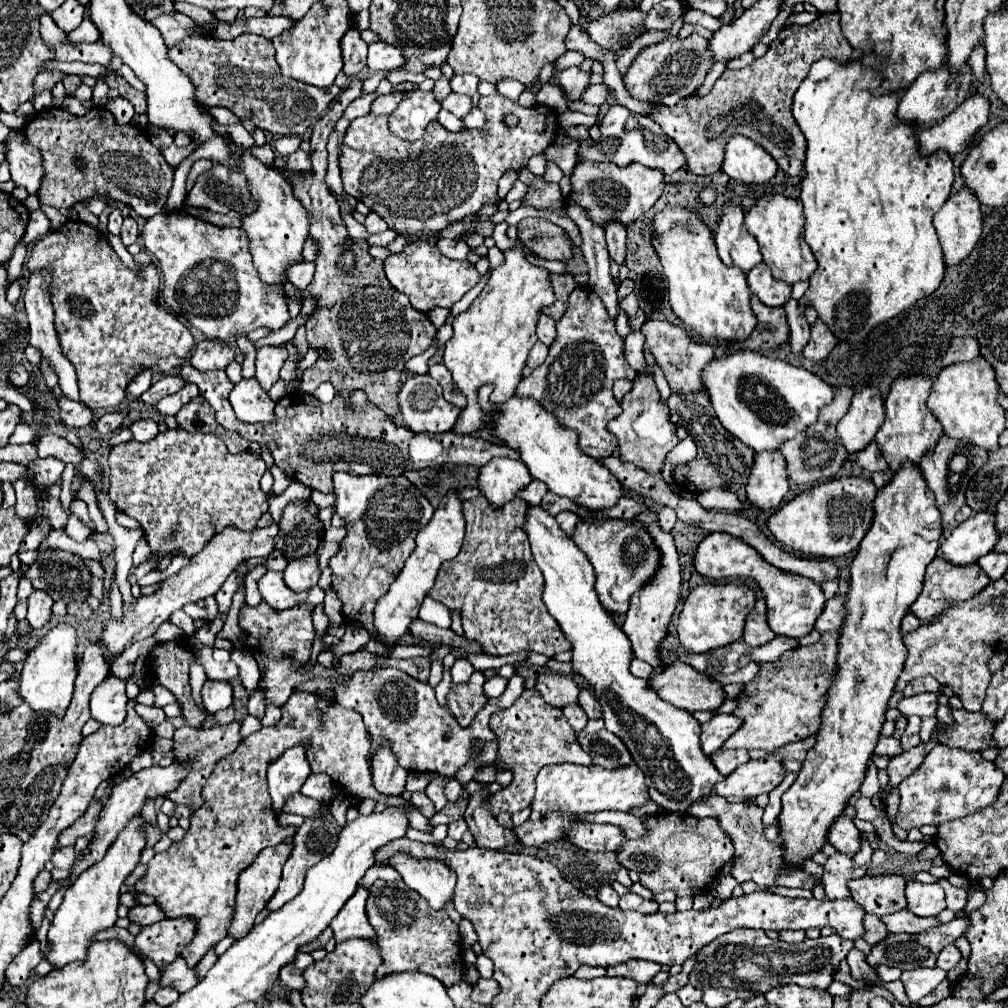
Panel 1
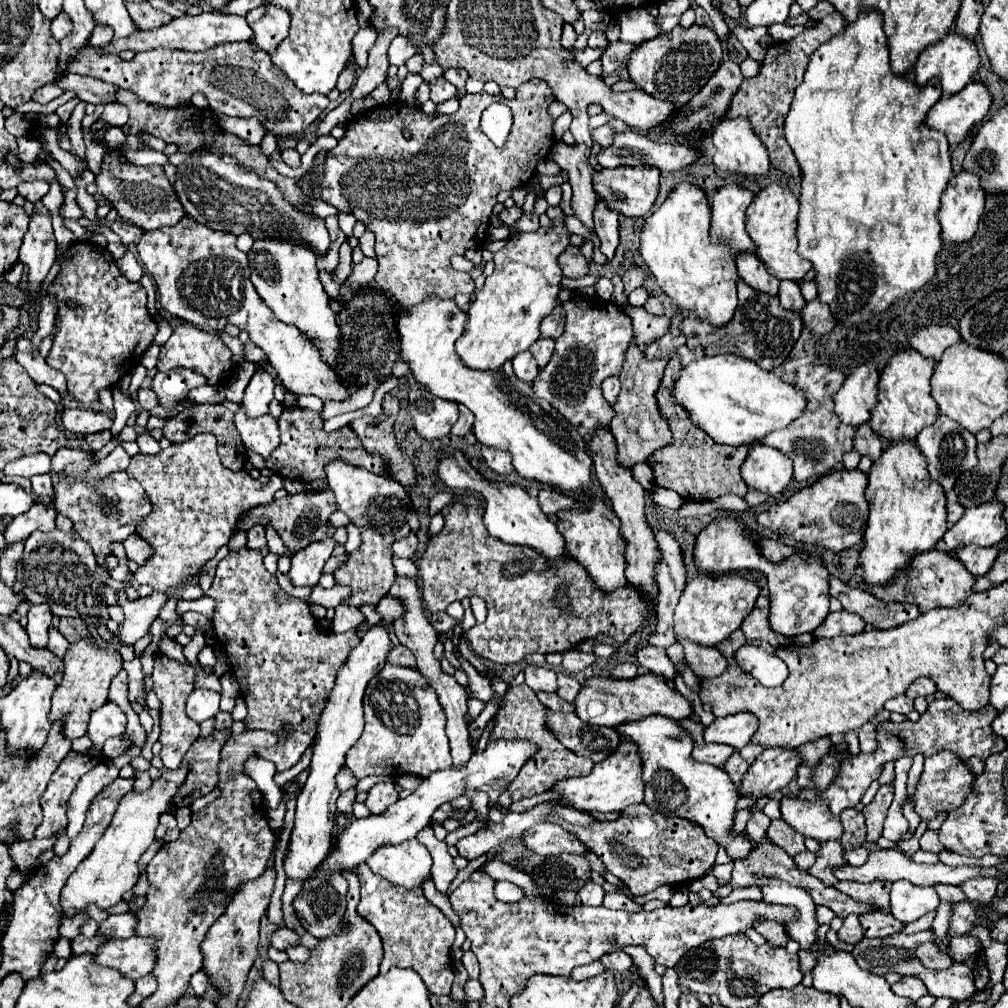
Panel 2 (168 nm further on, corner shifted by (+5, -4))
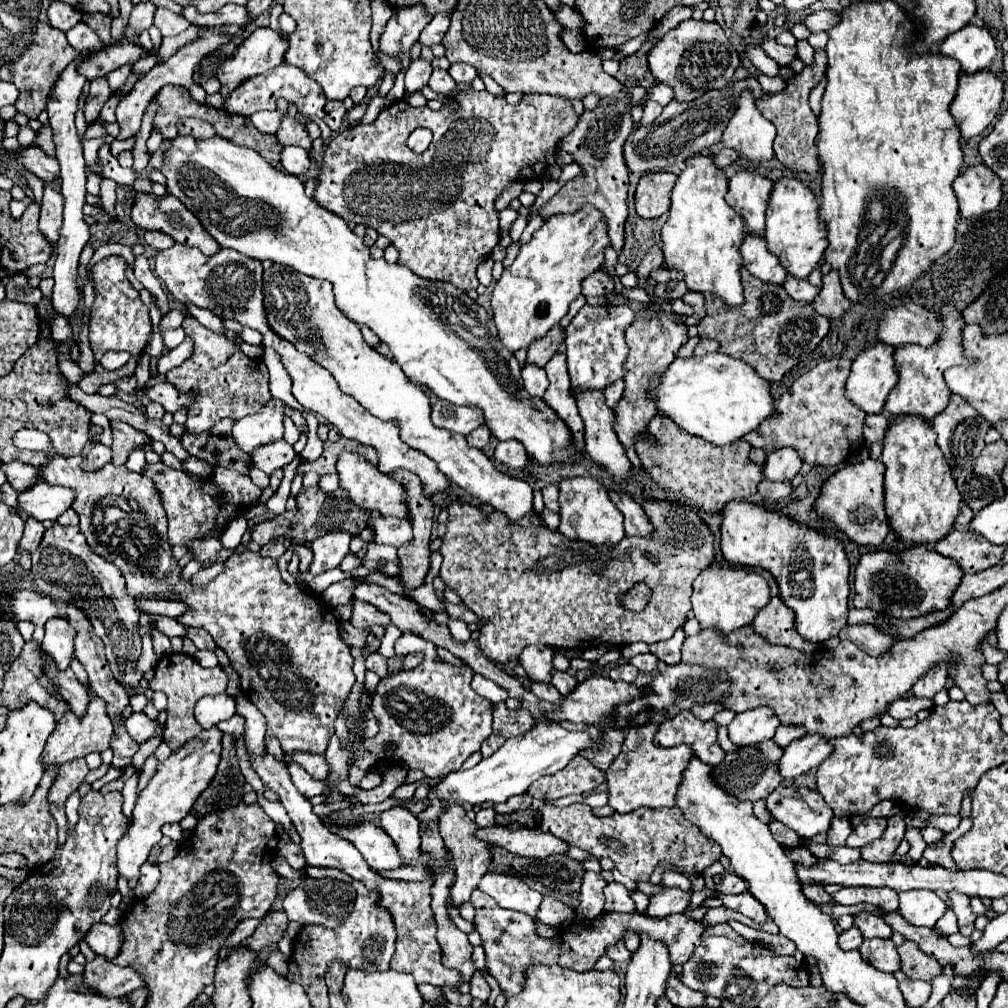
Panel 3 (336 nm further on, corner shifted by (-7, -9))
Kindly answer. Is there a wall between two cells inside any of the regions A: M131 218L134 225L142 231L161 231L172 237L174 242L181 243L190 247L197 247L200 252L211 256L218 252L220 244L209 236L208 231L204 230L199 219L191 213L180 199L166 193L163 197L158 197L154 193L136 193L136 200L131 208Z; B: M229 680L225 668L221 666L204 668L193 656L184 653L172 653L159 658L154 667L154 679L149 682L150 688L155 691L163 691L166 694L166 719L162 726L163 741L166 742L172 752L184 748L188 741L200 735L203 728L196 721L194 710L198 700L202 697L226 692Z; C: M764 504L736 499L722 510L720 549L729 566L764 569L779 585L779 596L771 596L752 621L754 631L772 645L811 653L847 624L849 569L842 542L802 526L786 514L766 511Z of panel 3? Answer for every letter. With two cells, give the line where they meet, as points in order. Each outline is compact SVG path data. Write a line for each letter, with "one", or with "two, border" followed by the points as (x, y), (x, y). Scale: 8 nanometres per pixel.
A: one
B: one
C: two, border (779, 595), (779, 598), (793, 613), (795, 630), (820, 646)

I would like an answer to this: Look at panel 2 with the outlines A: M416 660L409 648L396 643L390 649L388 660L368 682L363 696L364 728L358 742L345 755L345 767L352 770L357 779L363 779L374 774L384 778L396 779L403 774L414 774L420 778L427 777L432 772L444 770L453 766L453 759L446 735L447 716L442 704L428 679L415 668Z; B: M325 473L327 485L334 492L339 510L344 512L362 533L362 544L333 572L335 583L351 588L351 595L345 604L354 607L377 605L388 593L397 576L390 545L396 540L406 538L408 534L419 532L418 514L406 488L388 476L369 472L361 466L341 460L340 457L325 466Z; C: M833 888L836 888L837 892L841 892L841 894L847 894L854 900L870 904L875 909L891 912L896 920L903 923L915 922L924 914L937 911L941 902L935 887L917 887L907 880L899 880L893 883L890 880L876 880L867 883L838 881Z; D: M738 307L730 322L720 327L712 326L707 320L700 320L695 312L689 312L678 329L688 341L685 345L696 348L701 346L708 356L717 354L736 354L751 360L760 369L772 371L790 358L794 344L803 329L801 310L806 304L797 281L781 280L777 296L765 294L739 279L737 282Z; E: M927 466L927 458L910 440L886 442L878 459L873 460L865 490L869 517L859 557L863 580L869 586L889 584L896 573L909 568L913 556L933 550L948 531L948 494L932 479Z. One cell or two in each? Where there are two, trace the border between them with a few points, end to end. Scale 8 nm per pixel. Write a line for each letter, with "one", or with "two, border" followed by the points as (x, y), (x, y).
A: two, border (388, 660), (392, 664), (414, 667)
B: one
C: two, border (893, 883), (890, 887), (888, 902), (890, 911)
D: two, border (777, 294), (778, 301), (784, 307), (800, 313)
E: one

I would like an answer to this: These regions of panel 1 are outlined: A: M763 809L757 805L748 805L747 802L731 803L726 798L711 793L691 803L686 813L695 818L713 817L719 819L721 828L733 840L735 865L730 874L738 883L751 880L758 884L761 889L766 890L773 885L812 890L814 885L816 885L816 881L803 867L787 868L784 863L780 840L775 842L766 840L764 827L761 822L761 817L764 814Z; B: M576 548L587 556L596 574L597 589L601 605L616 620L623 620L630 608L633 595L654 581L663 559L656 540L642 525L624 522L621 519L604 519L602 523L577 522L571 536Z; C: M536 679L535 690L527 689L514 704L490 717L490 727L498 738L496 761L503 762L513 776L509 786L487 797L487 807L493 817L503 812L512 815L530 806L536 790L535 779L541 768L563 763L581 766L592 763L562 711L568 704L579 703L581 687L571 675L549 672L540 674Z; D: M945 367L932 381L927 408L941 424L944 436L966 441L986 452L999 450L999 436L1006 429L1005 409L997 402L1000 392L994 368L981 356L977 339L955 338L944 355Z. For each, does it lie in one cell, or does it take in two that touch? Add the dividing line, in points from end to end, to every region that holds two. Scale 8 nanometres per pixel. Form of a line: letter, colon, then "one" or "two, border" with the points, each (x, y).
A: one
B: one
C: two, border (536, 689), (547, 703), (561, 709)
D: two, border (981, 358), (967, 362), (954, 362), (945, 366)

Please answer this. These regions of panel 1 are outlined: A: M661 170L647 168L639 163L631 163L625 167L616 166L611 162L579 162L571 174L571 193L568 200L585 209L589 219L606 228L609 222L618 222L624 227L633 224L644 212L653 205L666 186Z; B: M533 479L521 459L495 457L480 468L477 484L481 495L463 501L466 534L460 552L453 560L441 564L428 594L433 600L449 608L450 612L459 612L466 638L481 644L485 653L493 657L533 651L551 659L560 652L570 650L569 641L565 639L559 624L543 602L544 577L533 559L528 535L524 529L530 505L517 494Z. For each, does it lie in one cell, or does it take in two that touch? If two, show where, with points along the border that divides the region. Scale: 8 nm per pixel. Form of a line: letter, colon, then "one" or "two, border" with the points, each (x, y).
A: one
B: two, border (481, 495), (495, 508), (500, 508), (511, 499), (518, 497)

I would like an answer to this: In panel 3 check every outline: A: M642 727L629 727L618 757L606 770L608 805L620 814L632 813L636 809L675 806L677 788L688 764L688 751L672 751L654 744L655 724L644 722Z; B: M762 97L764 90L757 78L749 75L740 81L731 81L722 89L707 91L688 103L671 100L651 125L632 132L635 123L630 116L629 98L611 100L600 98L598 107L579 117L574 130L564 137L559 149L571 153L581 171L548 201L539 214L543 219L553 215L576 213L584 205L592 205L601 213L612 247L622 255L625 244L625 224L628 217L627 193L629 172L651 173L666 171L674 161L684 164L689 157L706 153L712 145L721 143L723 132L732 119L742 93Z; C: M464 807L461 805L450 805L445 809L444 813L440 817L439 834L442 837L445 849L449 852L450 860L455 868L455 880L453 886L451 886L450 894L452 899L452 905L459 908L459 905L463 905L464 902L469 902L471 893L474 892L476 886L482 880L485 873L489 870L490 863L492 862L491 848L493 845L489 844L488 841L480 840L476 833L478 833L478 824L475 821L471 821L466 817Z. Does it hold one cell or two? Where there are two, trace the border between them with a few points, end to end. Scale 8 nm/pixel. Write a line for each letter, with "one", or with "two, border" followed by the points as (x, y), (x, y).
A: one
B: two, border (631, 131), (622, 146), (623, 159), (628, 172)
C: one

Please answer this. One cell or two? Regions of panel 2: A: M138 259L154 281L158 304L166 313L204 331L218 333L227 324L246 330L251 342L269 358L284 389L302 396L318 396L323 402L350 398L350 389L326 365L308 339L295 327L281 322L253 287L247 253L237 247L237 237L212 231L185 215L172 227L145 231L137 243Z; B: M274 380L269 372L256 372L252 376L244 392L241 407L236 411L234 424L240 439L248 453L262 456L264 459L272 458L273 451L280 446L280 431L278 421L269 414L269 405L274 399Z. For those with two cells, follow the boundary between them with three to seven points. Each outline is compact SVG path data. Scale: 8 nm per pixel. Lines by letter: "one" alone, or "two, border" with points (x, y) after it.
A: one
B: two, border (240, 407), (249, 418), (268, 414)

